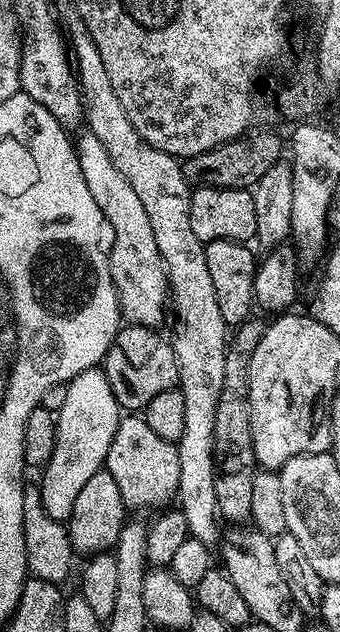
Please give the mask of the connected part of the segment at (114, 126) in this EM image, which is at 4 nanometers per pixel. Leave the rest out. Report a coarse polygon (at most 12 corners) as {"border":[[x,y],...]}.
{"border":[[86,24],[64,27],[85,126],[156,233],[184,433],[176,503],[220,539],[216,403],[228,328],[182,163],[120,105]]}

